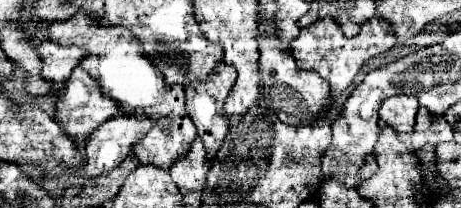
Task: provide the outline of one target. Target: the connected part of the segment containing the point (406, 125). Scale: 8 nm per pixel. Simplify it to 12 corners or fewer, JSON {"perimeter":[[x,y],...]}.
{"perimeter":[[414,95],[382,101],[380,121],[412,131],[418,113]]}

